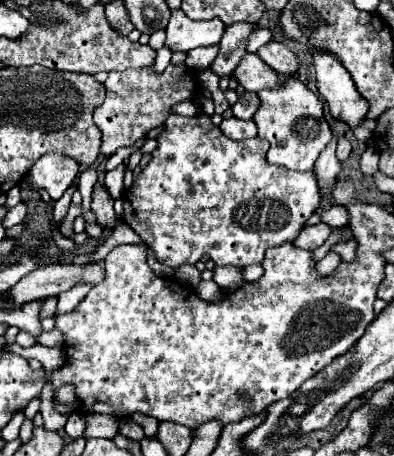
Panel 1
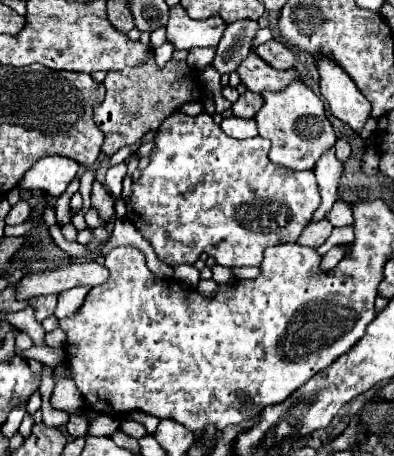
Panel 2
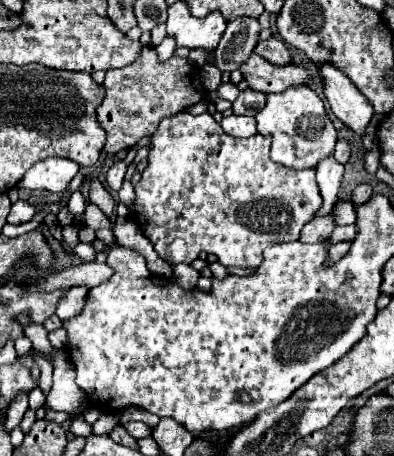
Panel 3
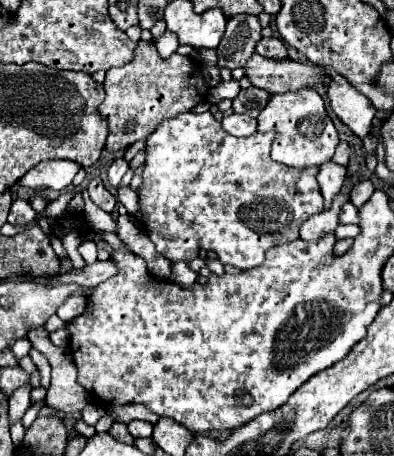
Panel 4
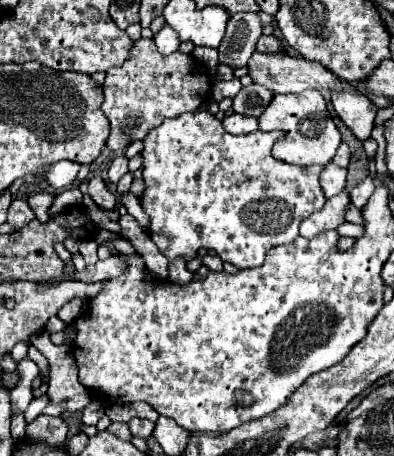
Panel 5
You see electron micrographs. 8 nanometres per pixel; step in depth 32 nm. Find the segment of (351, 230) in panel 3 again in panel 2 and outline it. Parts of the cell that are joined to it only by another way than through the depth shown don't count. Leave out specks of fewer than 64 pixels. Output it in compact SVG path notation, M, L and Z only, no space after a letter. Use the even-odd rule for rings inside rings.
M352 225L335 227L330 237L318 248L318 254L324 256L332 246L352 243L355 239Z

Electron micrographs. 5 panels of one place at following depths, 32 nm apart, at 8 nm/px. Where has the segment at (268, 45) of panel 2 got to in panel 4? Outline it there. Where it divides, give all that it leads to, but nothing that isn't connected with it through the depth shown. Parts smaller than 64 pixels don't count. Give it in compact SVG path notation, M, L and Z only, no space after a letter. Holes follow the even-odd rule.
M270 36L270 38L262 38L256 46L256 52L260 52L262 56L268 56L268 58L286 58L286 46L282 44L282 40Z

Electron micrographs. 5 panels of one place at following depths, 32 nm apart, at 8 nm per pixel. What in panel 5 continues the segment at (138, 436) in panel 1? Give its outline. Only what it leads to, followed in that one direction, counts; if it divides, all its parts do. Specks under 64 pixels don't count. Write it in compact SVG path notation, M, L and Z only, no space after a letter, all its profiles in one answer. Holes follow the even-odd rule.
M132 418L128 422L128 426L130 426L130 432L134 436L140 436L140 438L148 438L152 434L152 430L154 430L154 422L142 420L142 418Z

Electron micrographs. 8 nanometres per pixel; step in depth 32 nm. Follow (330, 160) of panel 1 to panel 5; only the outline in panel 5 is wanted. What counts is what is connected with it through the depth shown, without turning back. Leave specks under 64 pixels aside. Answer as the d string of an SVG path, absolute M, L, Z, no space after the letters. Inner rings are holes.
M328 164L324 168L324 172L320 176L320 184L324 188L326 198L344 192L344 188L346 188L346 176L348 176L346 168L336 168L334 164Z

